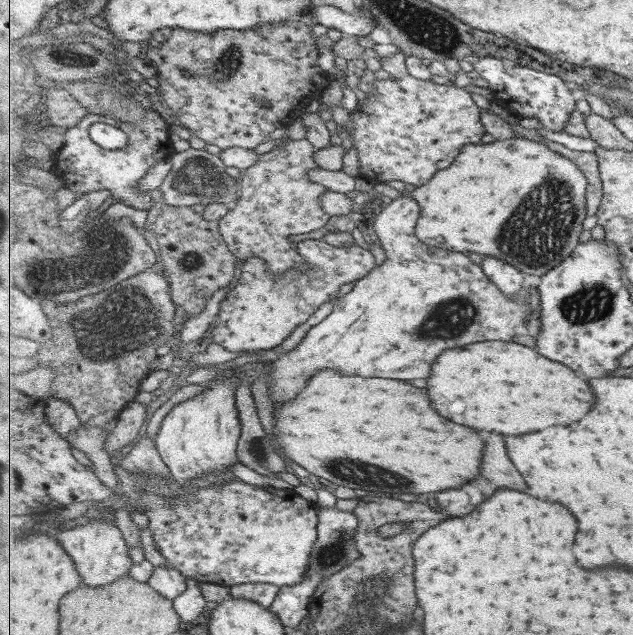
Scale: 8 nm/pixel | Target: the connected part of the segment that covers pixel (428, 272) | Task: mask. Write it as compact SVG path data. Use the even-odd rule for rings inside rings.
M403 191L399 197L392 200L390 204L385 206L375 217L374 228L376 232L376 239L378 239L380 245L384 249L384 254L386 259L382 265L375 267L371 274L364 276L361 280L356 280L353 284L353 288L344 296L338 298L333 304L333 311L329 316L327 316L323 321L317 323L315 326L311 327L306 333L305 340L301 340L299 346L293 350L289 351L289 354L285 354L278 357L272 364L273 372L271 376L275 380L271 380L271 390L273 390L273 396L275 396L275 402L287 402L287 400L293 400L299 390L305 388L307 380L309 378L303 378L303 376L315 376L319 370L325 370L325 368L333 368L333 370L341 370L343 374L351 374L351 376L371 376L371 378L395 378L395 380L417 380L417 378L429 378L431 374L431 366L433 362L437 360L439 354L443 354L445 350L449 348L461 348L461 346L467 346L467 344L475 344L487 342L487 340L511 340L517 336L517 328L523 326L531 312L533 312L533 304L529 300L531 294L527 293L527 298L525 298L525 286L521 290L521 294L515 298L515 300L509 300L504 292L495 284L485 273L484 268L479 264L475 264L467 254L463 252L453 252L453 250L439 250L435 246L427 246L423 244L419 236L415 234L416 226L418 225L418 220L420 219L422 208L420 204L417 204L412 196L408 195L409 192Z

